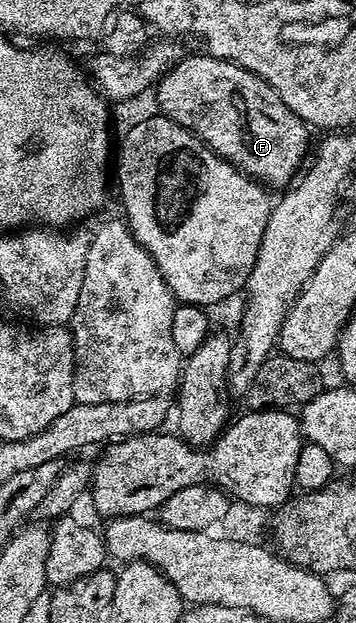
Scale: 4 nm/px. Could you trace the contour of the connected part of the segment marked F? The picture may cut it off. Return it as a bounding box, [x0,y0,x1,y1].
[154,54,309,189]

